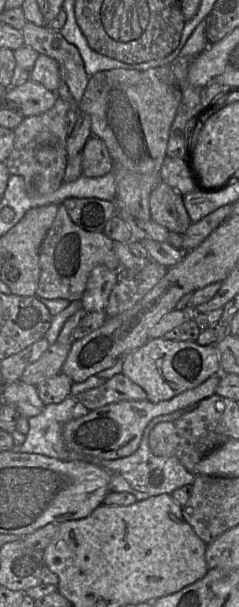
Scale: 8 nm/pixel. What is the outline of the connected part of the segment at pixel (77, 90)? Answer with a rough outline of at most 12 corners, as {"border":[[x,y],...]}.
{"border":[[27,22],[24,46],[58,63],[59,98],[78,109],[88,84],[77,47]]}

